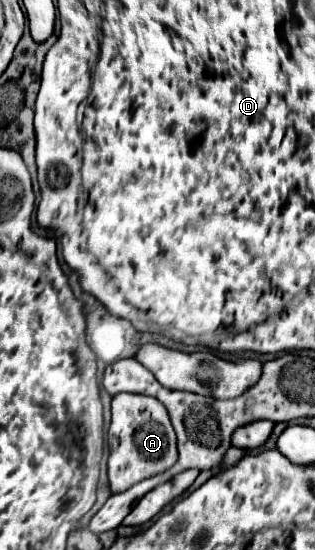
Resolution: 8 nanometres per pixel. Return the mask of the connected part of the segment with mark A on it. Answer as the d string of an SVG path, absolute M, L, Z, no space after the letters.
M117 393L111 401L111 425L109 425L109 437L117 439L117 447L111 449L109 459L107 459L107 475L109 475L109 487L111 493L121 493L125 489L129 489L131 485L149 479L157 473L167 471L169 467L175 465L177 461L177 439L175 439L175 431L171 427L169 415L165 411L165 407L147 395L135 395L135 393Z

